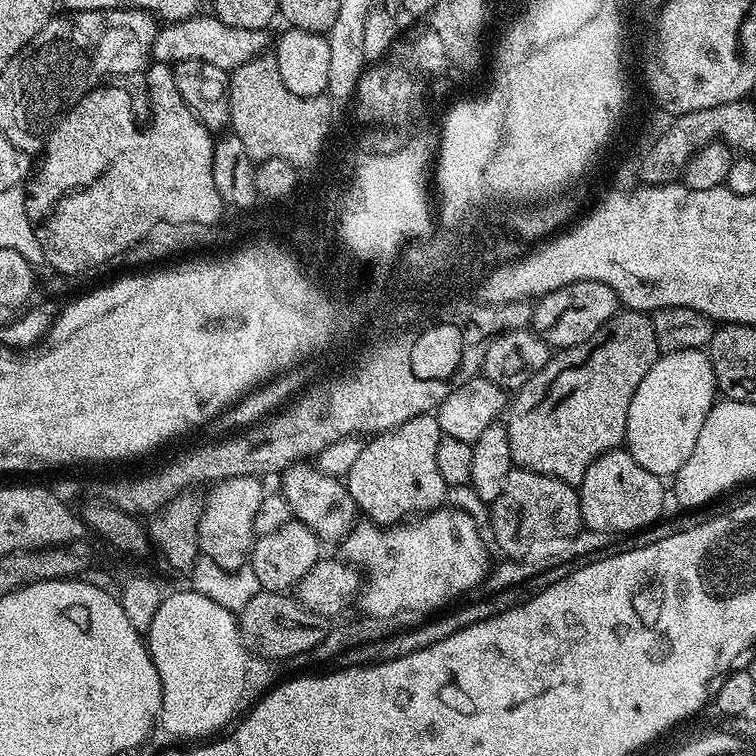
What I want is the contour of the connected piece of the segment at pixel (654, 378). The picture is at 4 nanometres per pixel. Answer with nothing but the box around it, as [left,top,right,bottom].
[627,350,717,478]

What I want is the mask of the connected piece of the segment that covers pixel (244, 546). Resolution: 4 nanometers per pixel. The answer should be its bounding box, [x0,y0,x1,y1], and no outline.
[200,476,266,572]

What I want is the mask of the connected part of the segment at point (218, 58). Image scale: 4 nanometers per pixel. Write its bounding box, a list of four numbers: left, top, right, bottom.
[151,14,270,74]

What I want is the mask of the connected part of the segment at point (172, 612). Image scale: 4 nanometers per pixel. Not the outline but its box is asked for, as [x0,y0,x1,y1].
[146,590,250,738]

